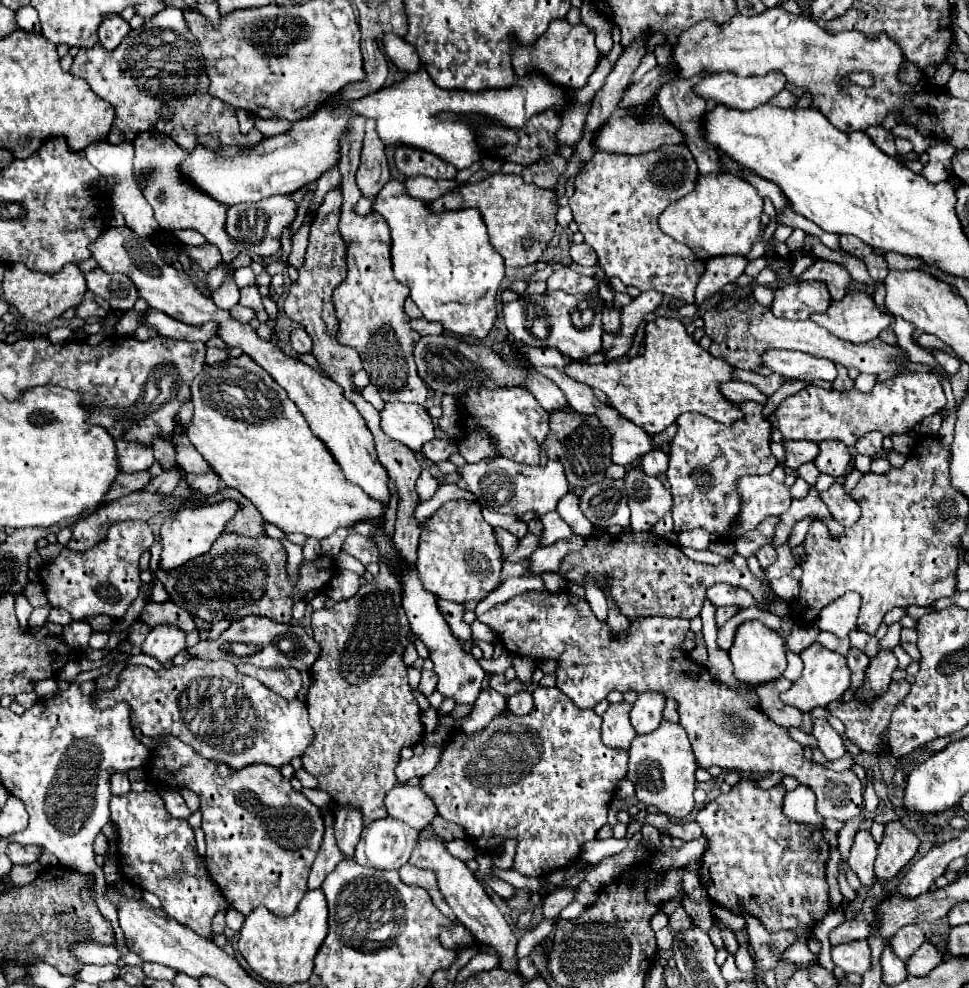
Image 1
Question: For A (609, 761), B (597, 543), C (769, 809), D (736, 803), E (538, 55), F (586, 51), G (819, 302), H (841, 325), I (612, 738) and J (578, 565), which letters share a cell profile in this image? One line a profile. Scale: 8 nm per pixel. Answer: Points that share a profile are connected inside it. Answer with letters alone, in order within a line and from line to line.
A
B J
C D
E F
G
H
I

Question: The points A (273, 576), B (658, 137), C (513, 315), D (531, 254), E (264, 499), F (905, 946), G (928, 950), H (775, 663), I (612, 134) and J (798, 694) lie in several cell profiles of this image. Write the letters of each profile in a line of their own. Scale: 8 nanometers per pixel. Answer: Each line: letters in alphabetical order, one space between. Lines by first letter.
A
B I
C
D
E
F
G
H
J

